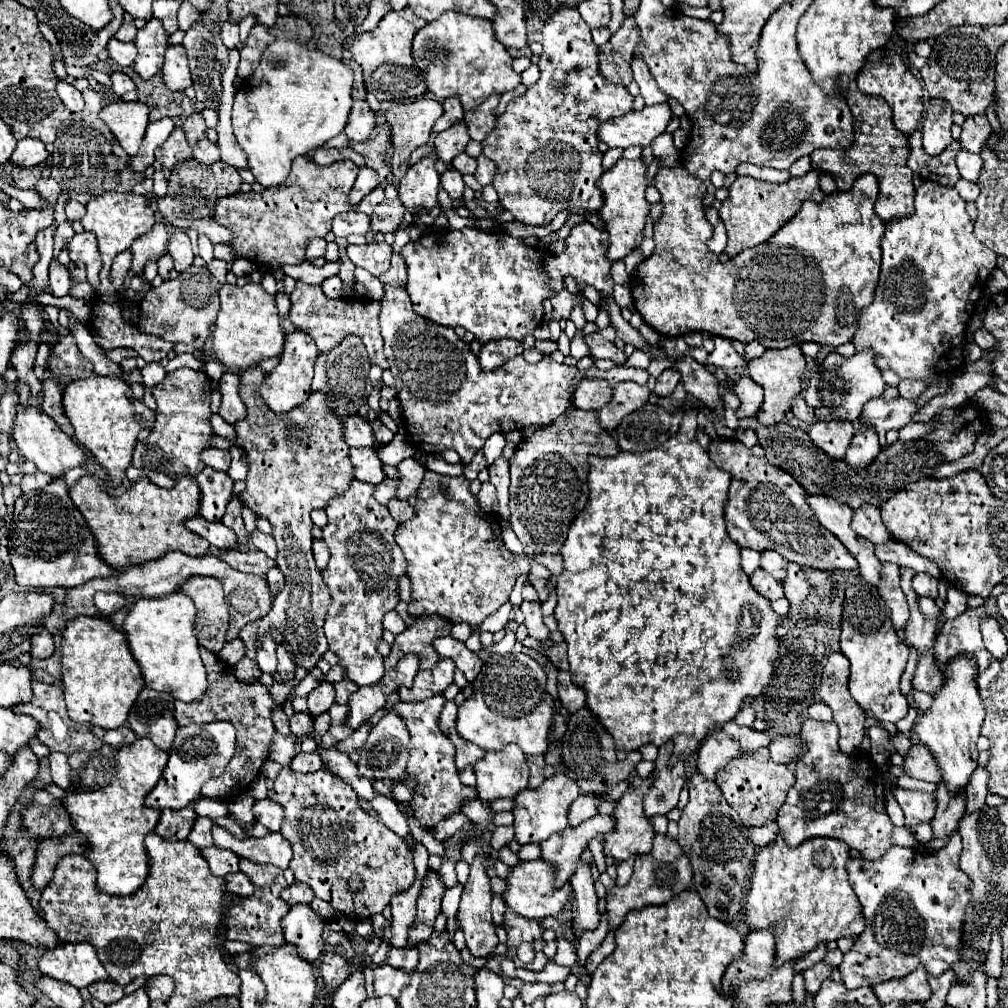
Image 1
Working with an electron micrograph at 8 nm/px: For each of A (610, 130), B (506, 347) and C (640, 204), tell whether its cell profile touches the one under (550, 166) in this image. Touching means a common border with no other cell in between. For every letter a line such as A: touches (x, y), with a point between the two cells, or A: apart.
A: touches (609, 120)
B: apart
C: touches (601, 191)

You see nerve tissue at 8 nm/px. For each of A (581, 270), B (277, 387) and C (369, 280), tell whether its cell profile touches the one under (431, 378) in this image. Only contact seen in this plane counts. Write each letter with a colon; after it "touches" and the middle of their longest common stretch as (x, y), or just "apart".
A: touches (421, 314)
B: apart
C: touches (383, 293)

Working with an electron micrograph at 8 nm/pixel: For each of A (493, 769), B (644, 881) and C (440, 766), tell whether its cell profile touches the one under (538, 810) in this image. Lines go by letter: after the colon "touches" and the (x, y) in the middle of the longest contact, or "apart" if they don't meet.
A: touches (519, 792)
B: apart
C: apart

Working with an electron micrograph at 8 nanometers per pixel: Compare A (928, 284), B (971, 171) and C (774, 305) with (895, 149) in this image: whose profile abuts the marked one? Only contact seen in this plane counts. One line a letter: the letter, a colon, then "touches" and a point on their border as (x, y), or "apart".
A: touches (906, 215)
B: apart
C: touches (877, 194)

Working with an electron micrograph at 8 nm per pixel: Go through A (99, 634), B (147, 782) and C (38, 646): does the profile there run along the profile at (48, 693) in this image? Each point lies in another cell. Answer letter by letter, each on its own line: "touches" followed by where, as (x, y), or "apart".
A: touches (67, 708)
B: touches (86, 751)
C: apart

